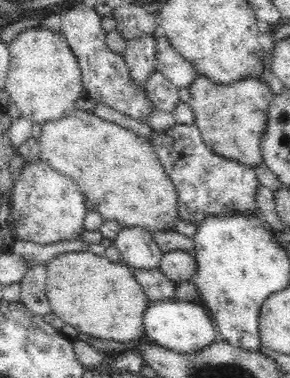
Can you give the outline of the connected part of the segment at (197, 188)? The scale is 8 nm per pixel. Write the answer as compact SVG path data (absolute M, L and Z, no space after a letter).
M177 124L153 132L149 140L154 153L171 178L178 196L178 218L199 225L209 215L251 213L258 216L255 200L260 185L255 167L219 156L207 149L200 130L193 125Z

